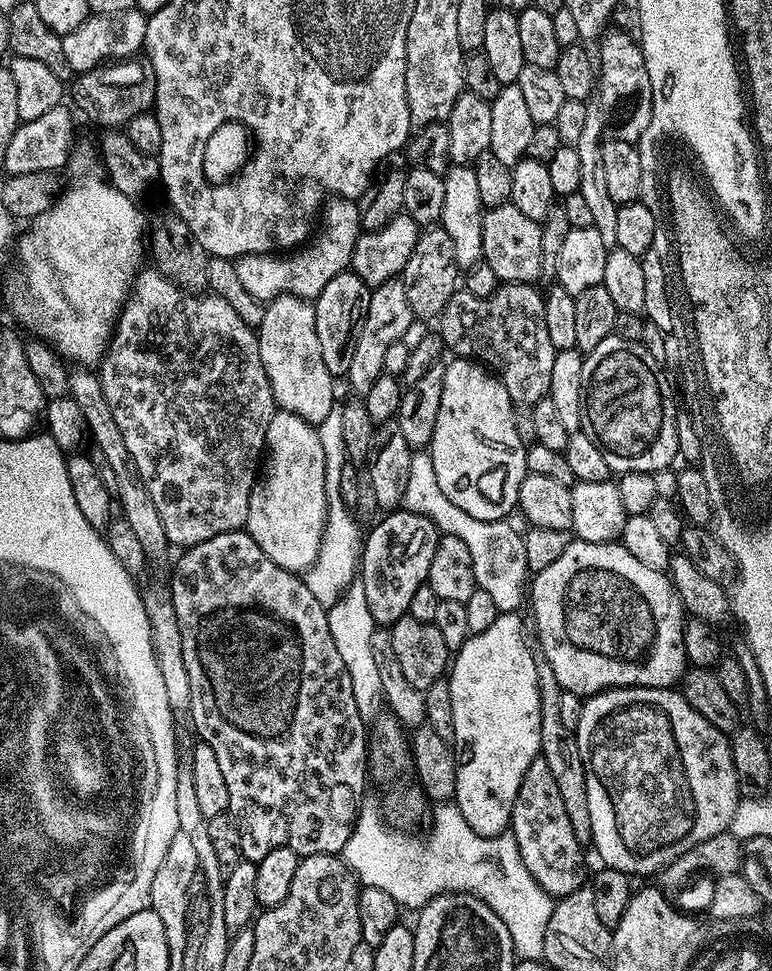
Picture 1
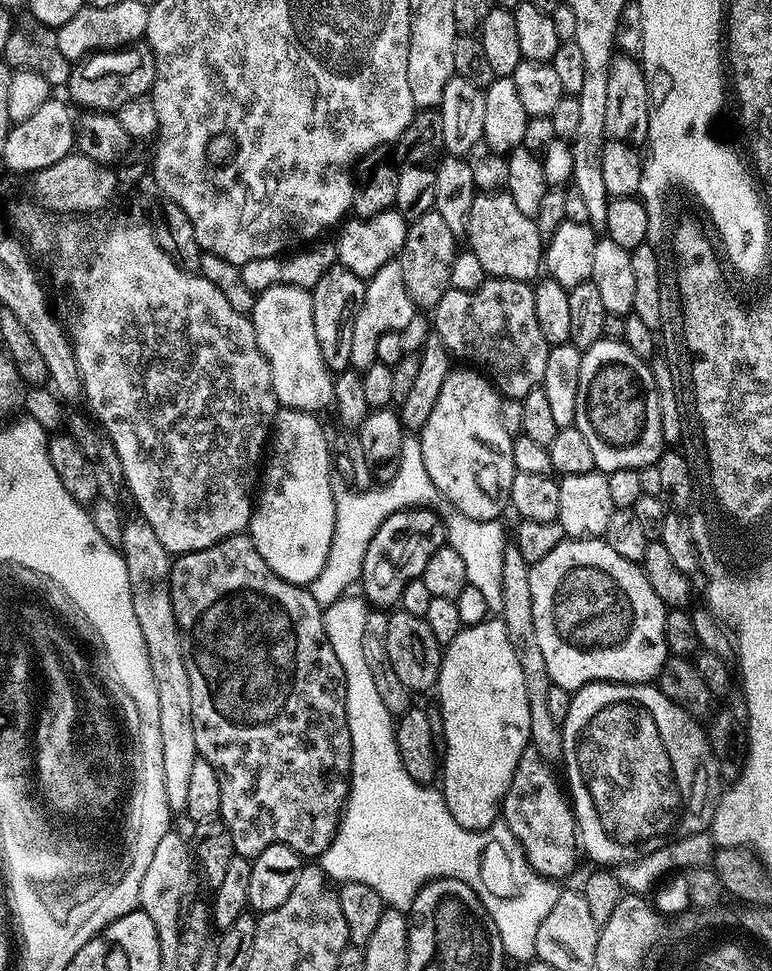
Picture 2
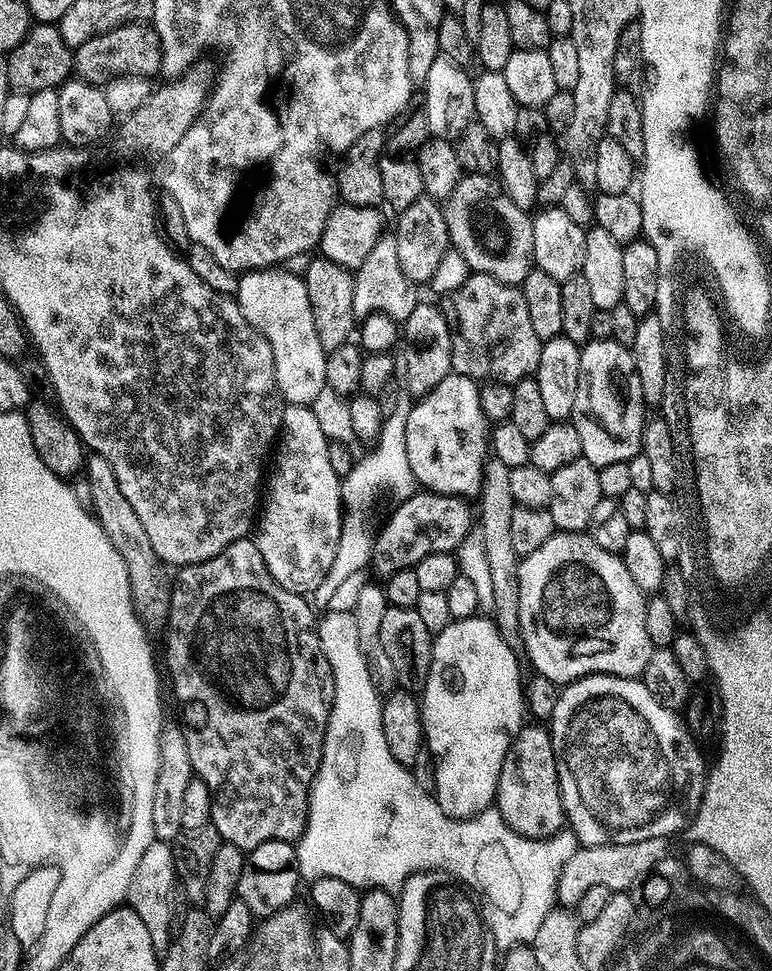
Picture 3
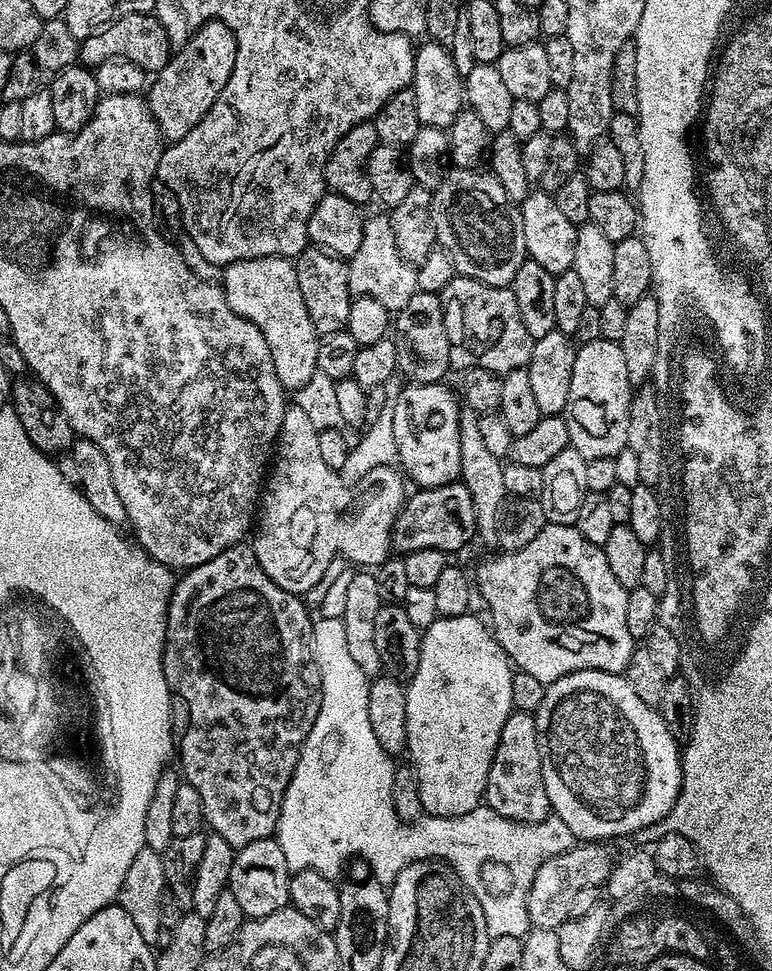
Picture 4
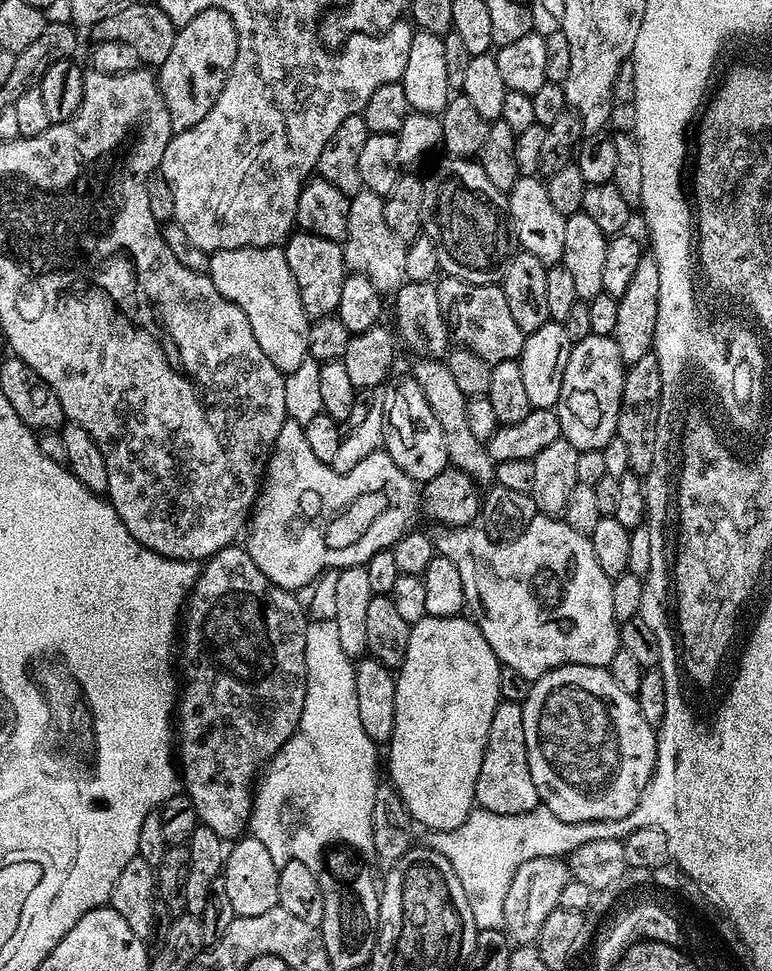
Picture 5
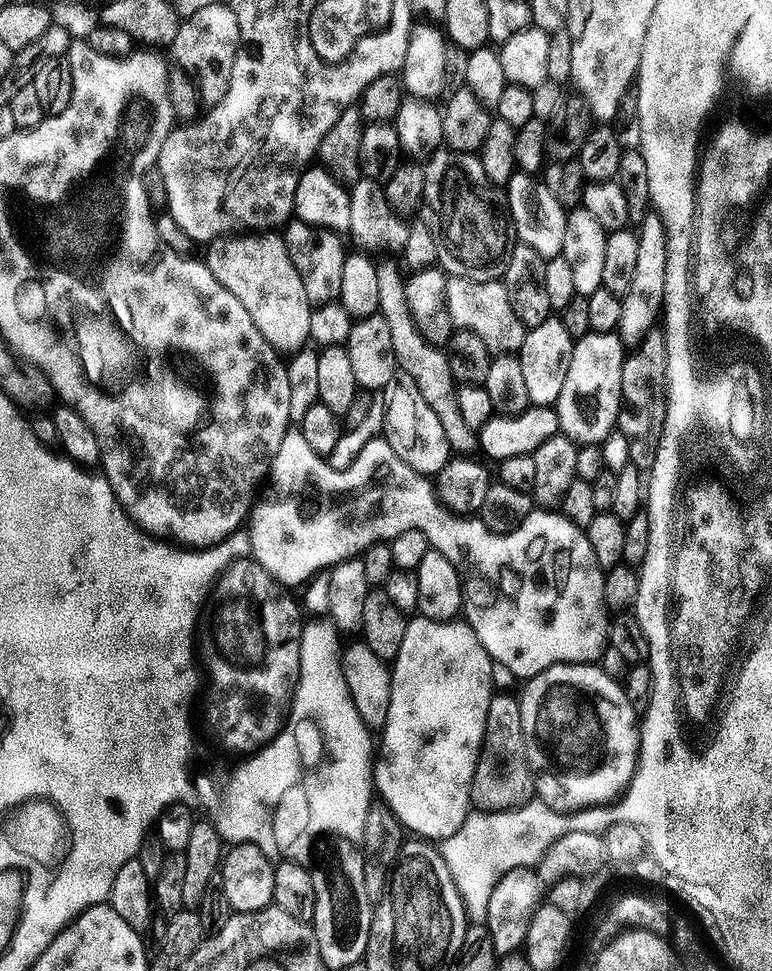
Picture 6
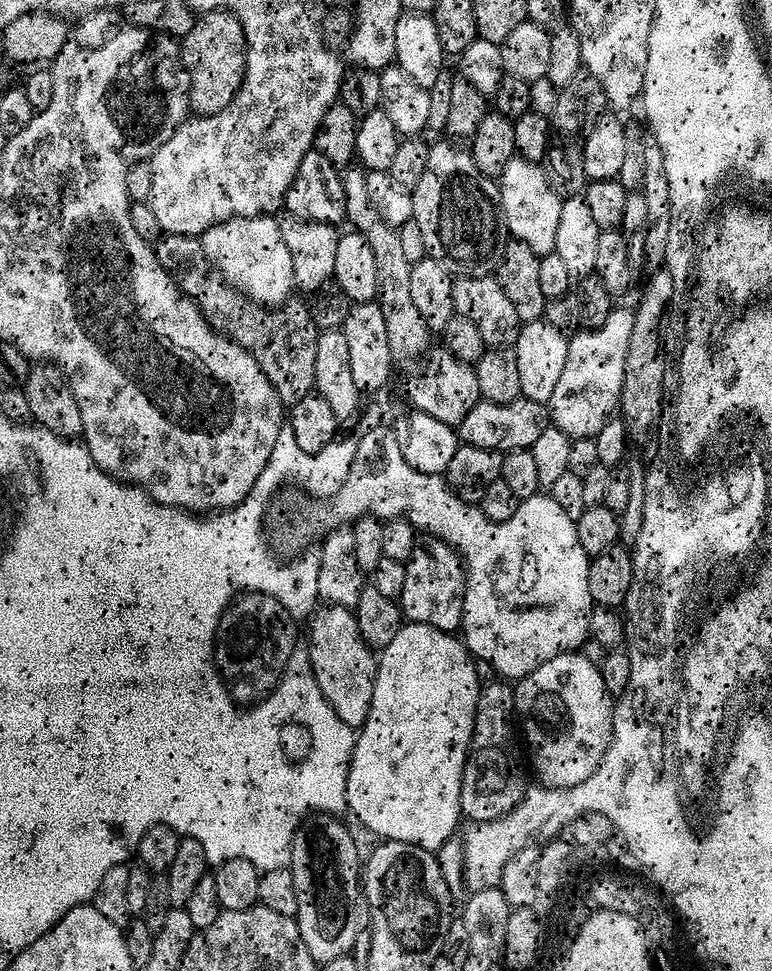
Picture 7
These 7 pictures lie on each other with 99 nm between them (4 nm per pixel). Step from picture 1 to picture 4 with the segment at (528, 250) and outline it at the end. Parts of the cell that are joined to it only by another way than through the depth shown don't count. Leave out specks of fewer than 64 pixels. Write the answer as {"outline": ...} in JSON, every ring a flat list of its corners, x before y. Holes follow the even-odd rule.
{"outline":[[449,167,442,182,433,191,432,217,436,243,448,251,459,275,478,278,490,286,506,288,511,285,514,274,518,274,518,266,522,266,522,262,528,259,526,234,522,234,519,207,513,204,506,190,502,190,502,182,498,182,498,178,494,178,491,171,480,168]]}

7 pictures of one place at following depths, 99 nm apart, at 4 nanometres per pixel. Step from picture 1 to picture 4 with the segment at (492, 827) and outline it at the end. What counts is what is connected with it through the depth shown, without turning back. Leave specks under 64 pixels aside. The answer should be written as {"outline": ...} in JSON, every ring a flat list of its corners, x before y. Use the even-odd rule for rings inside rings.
{"outline":[[476,614,462,616,445,616,435,620,430,627,423,629,420,638,420,657,418,658,418,670,407,681,406,691,406,736,408,738,407,759,412,759,412,768,416,771,416,792,420,795,420,804,423,811,430,816,461,816,481,807,484,791,486,790,486,778,490,774,490,762,494,758,494,750,498,746,498,738,502,734,502,726,506,726,506,718,514,711,510,698,510,682,514,671,508,655,502,650,502,646,487,623,484,624]]}

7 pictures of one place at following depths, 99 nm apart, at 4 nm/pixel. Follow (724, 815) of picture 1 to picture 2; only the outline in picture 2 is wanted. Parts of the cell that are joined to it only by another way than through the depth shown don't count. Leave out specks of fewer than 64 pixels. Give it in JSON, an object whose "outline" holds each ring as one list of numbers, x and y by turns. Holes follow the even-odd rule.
{"outline":[[597,682,585,684,583,688,577,688,572,692,570,710,566,713,566,722,560,729,564,739,564,764,563,775,566,777,566,792,570,797,573,812,576,814,576,826,578,829,578,844,584,852,593,860,596,866,619,866,636,860,647,852,658,850,662,842,673,838,689,836,692,832,703,832,712,823,712,809,720,799,722,783,720,784,720,768,718,758,712,753,712,747,708,741,708,733,702,727,701,721,691,716,685,708,679,704,670,702,659,687,647,684,617,684,615,682]]}

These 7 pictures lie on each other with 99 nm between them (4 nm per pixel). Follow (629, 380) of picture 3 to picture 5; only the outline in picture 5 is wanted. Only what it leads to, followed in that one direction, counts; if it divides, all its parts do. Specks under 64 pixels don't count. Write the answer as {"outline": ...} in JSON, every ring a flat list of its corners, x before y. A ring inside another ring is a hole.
{"outline":[[591,334,584,341,573,343,570,362,566,362,566,374,562,378,562,394,554,411,560,419,561,437,569,440,580,452,589,452,595,448,602,450,616,436,625,371,626,365,620,361,618,346,611,335,596,336]]}

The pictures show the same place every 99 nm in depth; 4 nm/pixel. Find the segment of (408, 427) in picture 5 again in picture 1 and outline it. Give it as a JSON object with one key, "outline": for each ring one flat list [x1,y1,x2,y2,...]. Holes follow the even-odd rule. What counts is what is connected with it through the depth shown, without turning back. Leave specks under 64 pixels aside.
{"outline":[[452,358,444,364,442,403,438,406,438,422,430,455,434,462,434,478,454,502,466,510,470,518,502,520,520,503,520,487,529,475,526,445,514,430,517,409,500,377,474,360]]}

